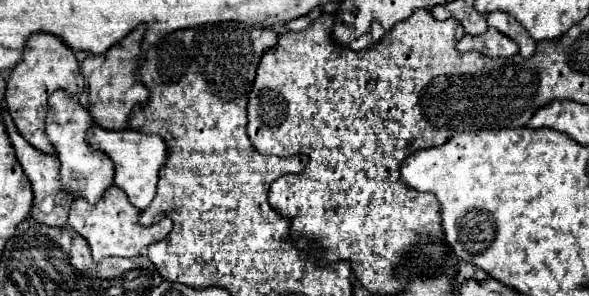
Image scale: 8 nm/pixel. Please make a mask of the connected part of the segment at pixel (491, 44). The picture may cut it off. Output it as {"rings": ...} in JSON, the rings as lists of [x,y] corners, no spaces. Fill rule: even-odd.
{"rings":[[[488,28],[484,34],[480,36],[470,36],[466,34],[458,44],[456,48],[460,52],[468,52],[468,50],[476,50],[476,52],[484,52],[486,56],[490,58],[496,58],[496,56],[514,56],[518,52],[516,48],[516,42],[514,40],[508,40],[508,36],[504,36],[502,32],[496,32],[494,28]]]}

